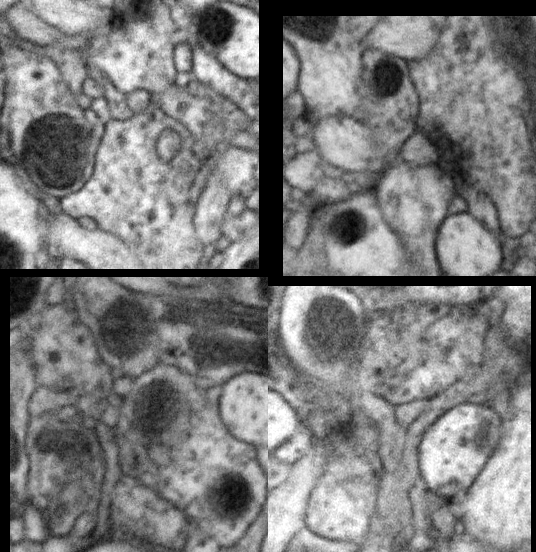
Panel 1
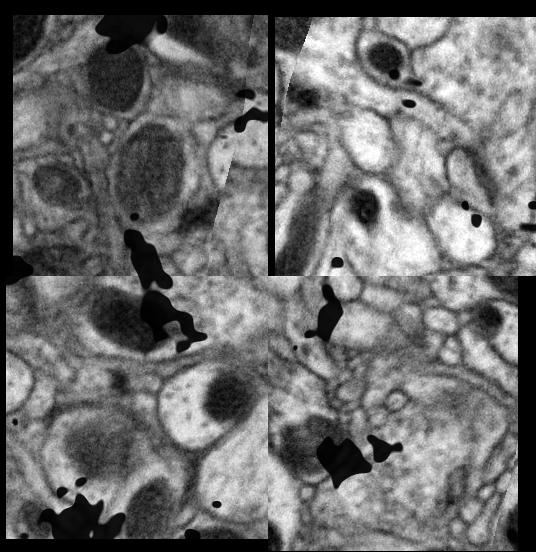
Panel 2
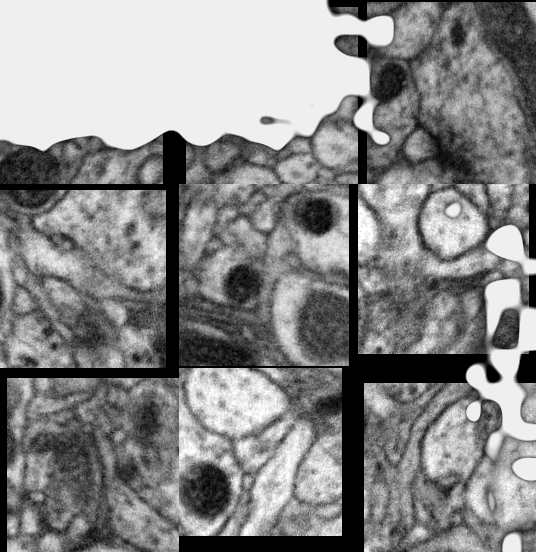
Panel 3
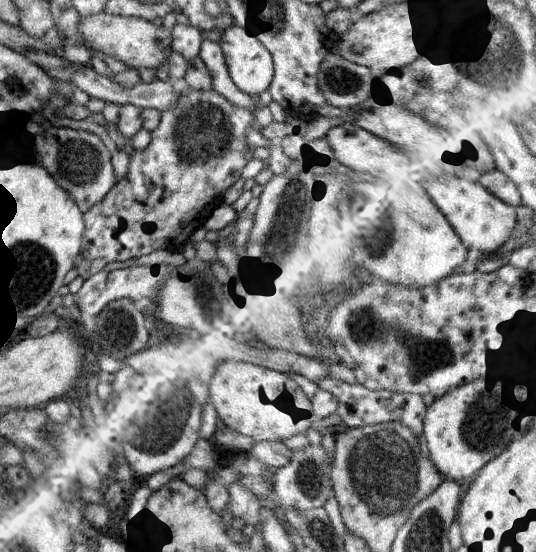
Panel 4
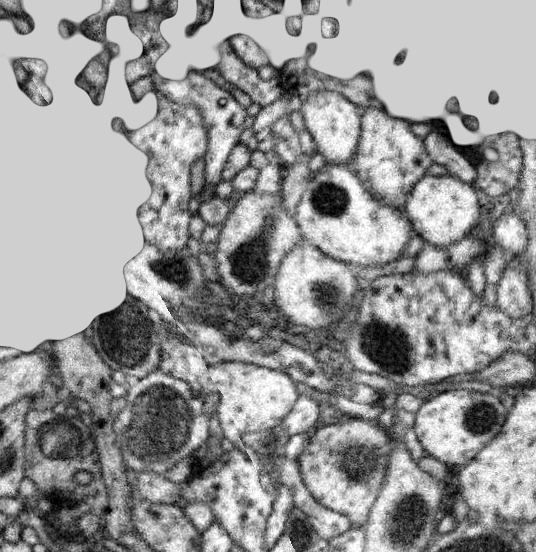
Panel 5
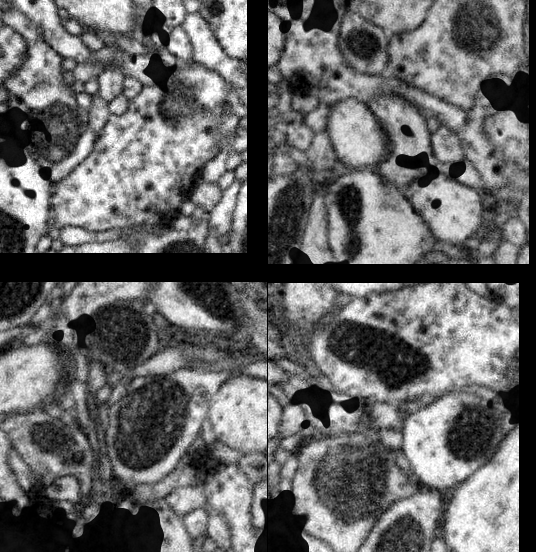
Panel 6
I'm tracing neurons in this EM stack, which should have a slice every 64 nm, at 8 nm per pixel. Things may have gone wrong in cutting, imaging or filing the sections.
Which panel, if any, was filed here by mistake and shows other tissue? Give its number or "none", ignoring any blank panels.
none

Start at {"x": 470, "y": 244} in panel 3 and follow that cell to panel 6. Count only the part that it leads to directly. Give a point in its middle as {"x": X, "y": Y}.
{"x": 454, "y": 212}

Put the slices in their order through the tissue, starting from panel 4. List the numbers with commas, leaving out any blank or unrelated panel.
4, 6, 2, 5, 1, 3

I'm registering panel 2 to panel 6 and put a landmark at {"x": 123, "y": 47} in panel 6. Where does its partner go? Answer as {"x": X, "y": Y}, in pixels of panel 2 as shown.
{"x": 391, "y": 365}

